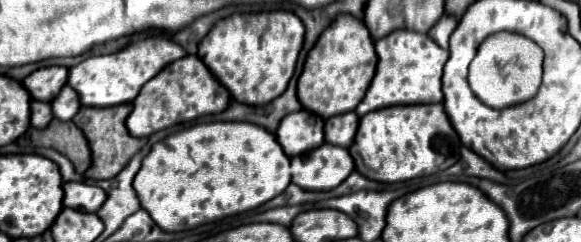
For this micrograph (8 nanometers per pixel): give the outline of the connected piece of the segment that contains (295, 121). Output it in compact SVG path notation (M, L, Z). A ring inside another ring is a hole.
M305 109L289 113L289 117L285 117L277 127L275 137L287 157L297 157L325 143L323 119Z

